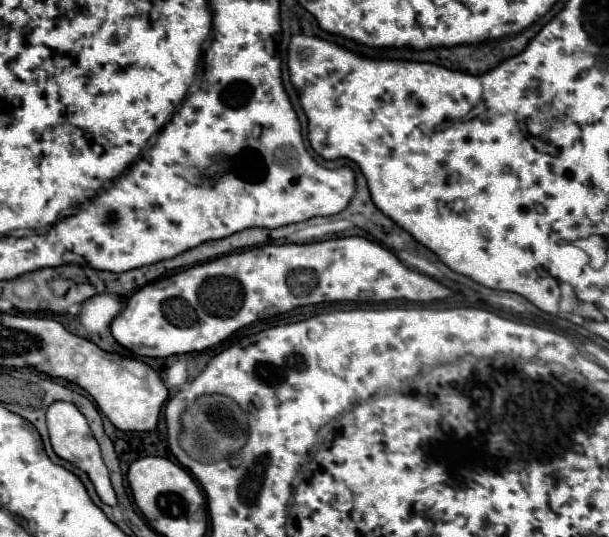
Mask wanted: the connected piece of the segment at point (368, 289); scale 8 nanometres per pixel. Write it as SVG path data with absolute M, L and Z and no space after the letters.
M364 237L283 245L270 242L144 285L112 321L112 335L138 357L170 357L210 349L234 331L266 319L270 309L278 315L296 307L334 301L380 303L406 299L430 303L446 297L452 297L446 285L408 269L390 249Z

